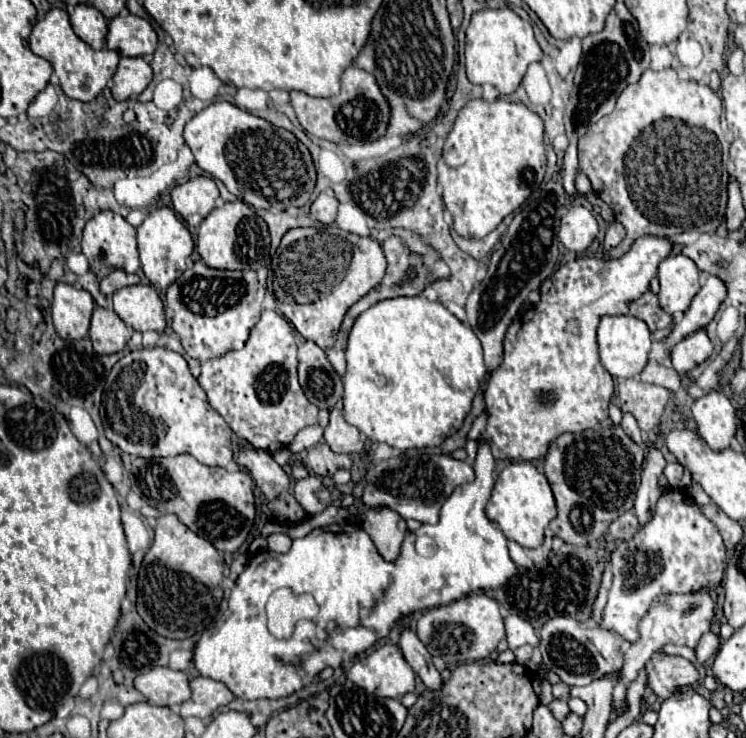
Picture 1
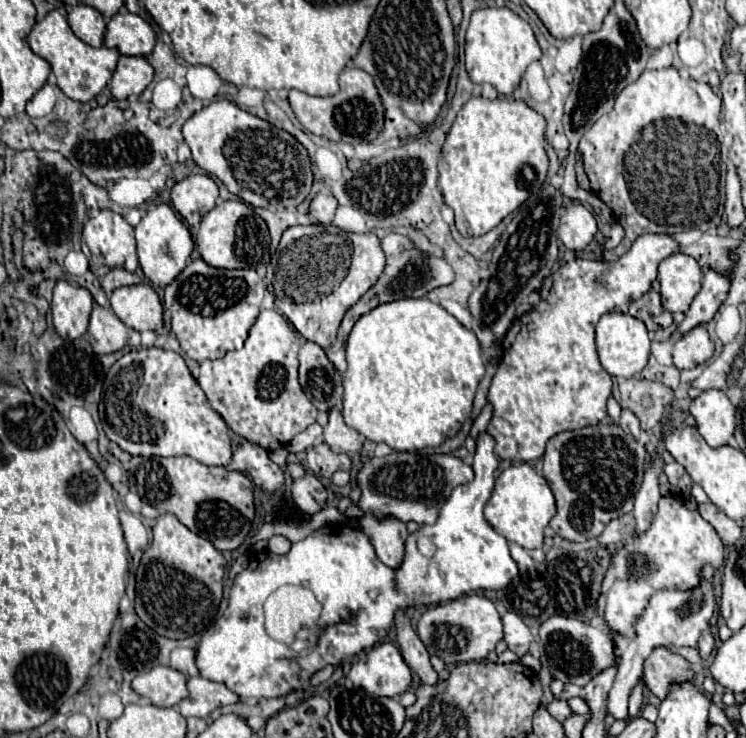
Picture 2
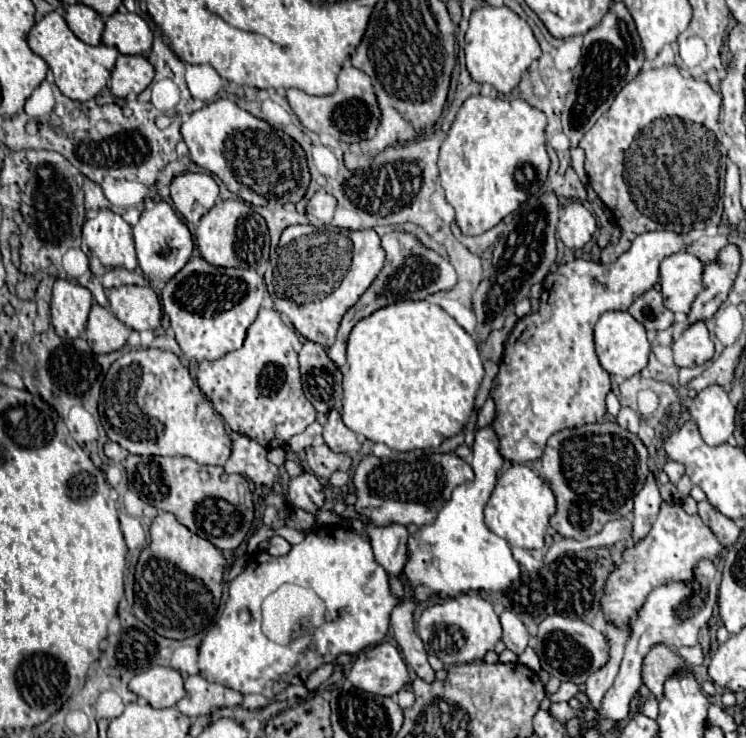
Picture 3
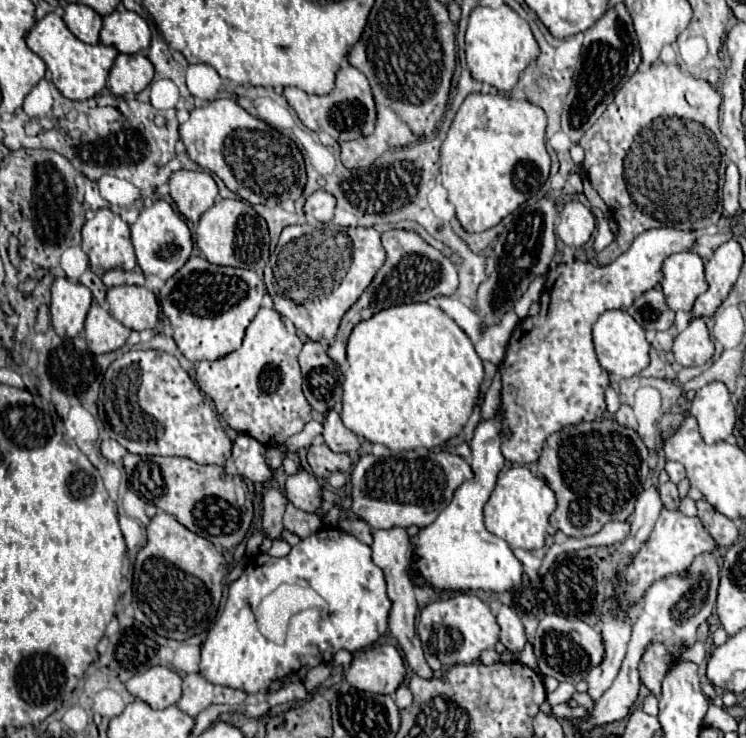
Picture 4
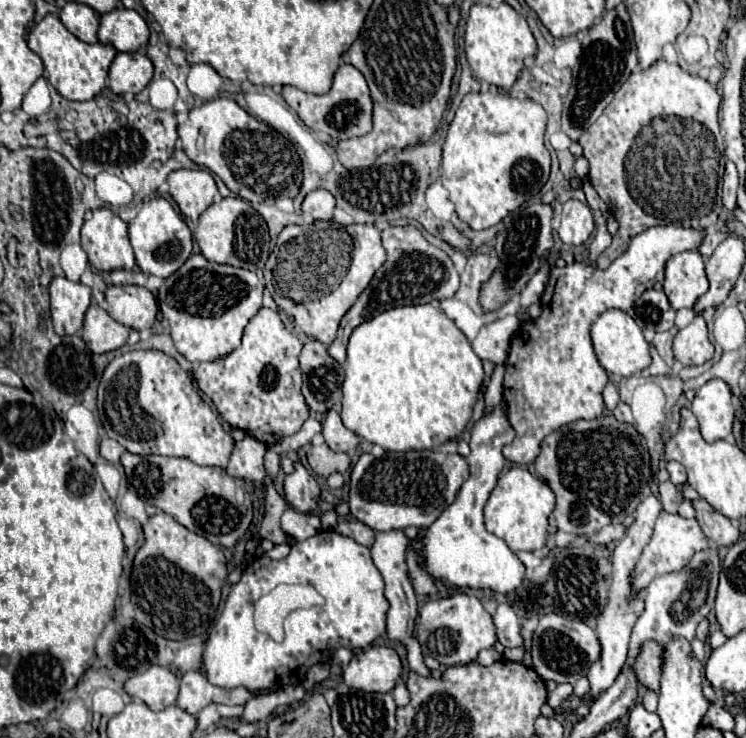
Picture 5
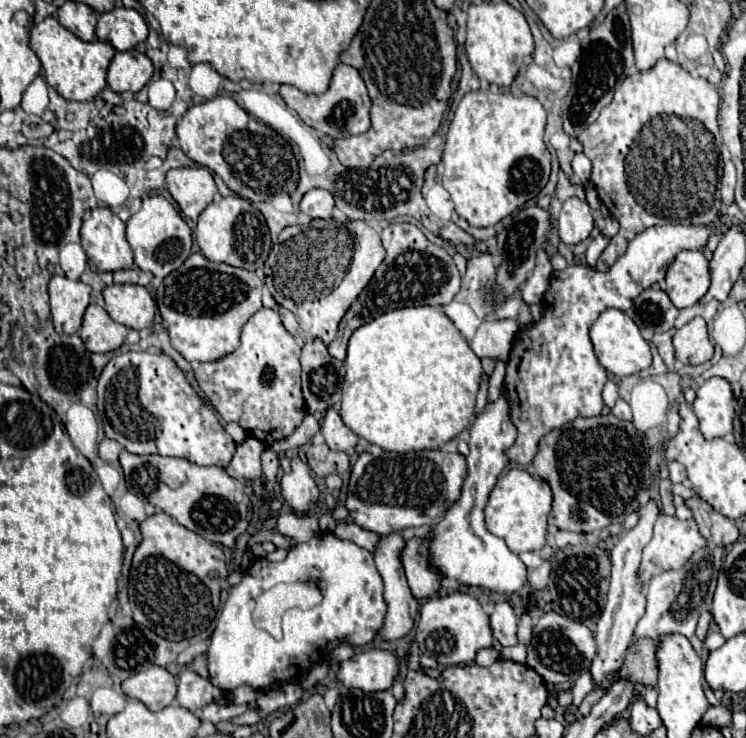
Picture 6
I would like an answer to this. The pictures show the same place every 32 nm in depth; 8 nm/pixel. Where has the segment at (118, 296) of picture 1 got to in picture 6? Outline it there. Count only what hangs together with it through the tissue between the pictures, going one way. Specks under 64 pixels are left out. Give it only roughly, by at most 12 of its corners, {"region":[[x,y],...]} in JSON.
{"region":[[110,284],[106,312],[128,328],[150,328],[156,302],[144,286]]}

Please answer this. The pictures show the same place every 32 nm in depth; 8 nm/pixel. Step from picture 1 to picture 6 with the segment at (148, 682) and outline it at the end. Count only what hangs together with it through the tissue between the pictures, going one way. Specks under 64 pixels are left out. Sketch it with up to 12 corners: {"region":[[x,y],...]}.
{"region":[[146,668],[122,682],[122,692],[150,710],[176,698],[166,668]]}

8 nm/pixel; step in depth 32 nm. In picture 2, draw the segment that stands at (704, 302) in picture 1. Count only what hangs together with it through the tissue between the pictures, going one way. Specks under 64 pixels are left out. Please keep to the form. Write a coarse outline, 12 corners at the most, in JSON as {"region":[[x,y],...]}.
{"region":[[704,270],[680,334],[710,322],[730,290],[730,272]]}

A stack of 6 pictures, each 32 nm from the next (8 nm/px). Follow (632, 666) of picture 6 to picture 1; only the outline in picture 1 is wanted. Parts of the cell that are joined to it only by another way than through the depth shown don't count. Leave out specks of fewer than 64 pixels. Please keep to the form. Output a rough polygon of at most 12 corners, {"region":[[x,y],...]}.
{"region":[[662,650],[646,664],[648,686],[658,698],[696,686],[698,670]]}

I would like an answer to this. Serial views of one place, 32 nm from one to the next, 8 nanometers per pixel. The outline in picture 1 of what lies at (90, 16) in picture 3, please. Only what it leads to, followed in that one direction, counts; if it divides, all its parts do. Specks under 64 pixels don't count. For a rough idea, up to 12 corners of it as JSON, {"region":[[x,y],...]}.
{"region":[[78,4],[70,14],[76,36],[94,50],[104,48],[106,18]]}

